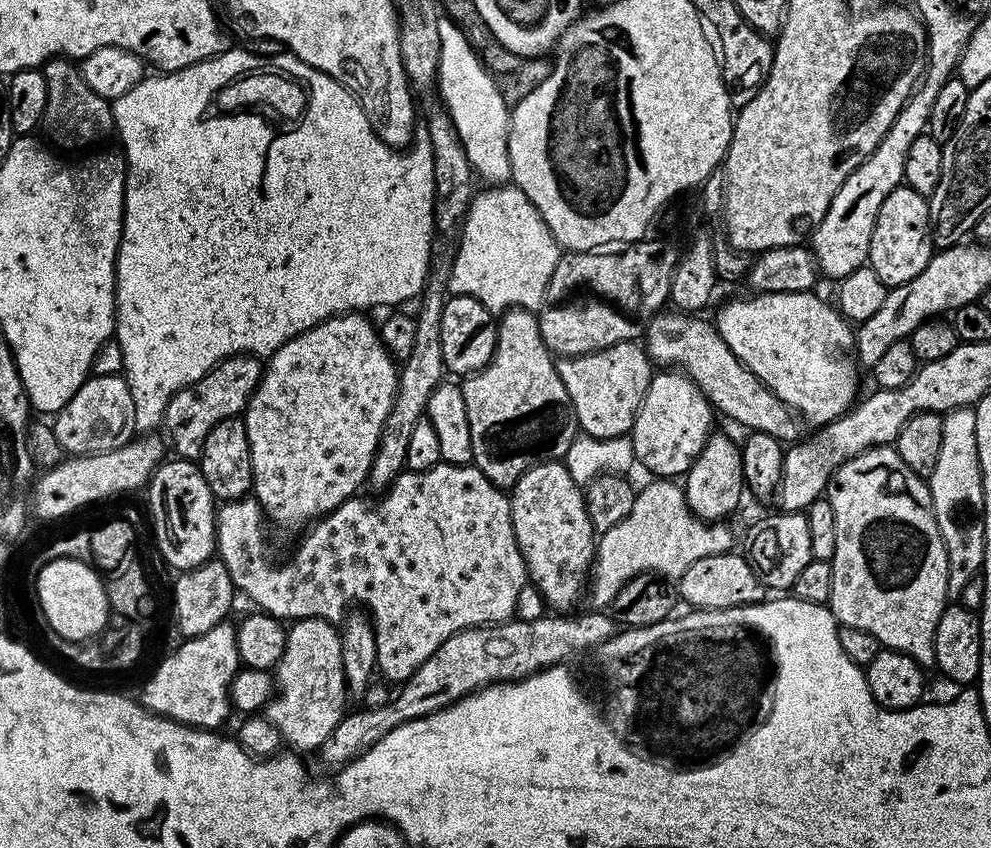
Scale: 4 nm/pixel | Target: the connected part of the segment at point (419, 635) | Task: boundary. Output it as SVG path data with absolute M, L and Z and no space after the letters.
M441 462L425 472L405 470L381 496L384 497L373 508L366 501L360 500L361 498L353 498L340 504L327 516L321 516L307 529L308 536L301 538L300 545L292 552L292 557L285 564L280 565L272 564L271 558L268 557L268 536L264 533L266 517L259 502L255 498L245 498L221 503L216 509L216 552L218 559L226 566L226 570L230 570L233 589L237 593L245 592L256 603L255 607L259 611L266 612L281 622L305 620L311 616L319 620L340 622L343 621L350 606L359 606L366 610L372 618L372 625L376 631L376 666L379 675L388 682L391 682L390 680L403 682L412 677L414 670L418 670L418 666L422 666L422 662L426 662L426 658L430 658L430 654L434 654L434 650L438 650L438 646L442 646L446 638L467 628L482 628L486 624L503 624L504 621L513 619L516 615L518 593L521 592L524 584L529 583L529 579L524 559L518 550L518 542L514 538L512 502L509 493L505 489L496 488L494 482L490 482L490 478L486 478L486 474L482 474L482 470L478 470L472 464Z

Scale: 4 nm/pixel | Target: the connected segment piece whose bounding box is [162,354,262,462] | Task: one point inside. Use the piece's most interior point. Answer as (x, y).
(225, 391)

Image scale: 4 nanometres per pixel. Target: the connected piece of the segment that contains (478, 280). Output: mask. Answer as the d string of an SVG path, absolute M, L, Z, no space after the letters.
M507 187L477 193L473 197L458 239L460 252L451 261L448 285L451 295L476 297L493 314L503 313L509 308L537 311L543 304L546 286L562 255L559 244L530 198L517 188Z

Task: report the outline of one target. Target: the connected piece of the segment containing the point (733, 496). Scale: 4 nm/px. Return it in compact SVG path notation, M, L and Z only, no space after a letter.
M720 430L713 431L696 461L689 466L682 480L682 487L688 508L699 520L727 521L727 516L739 506L740 499L746 496L740 444Z

